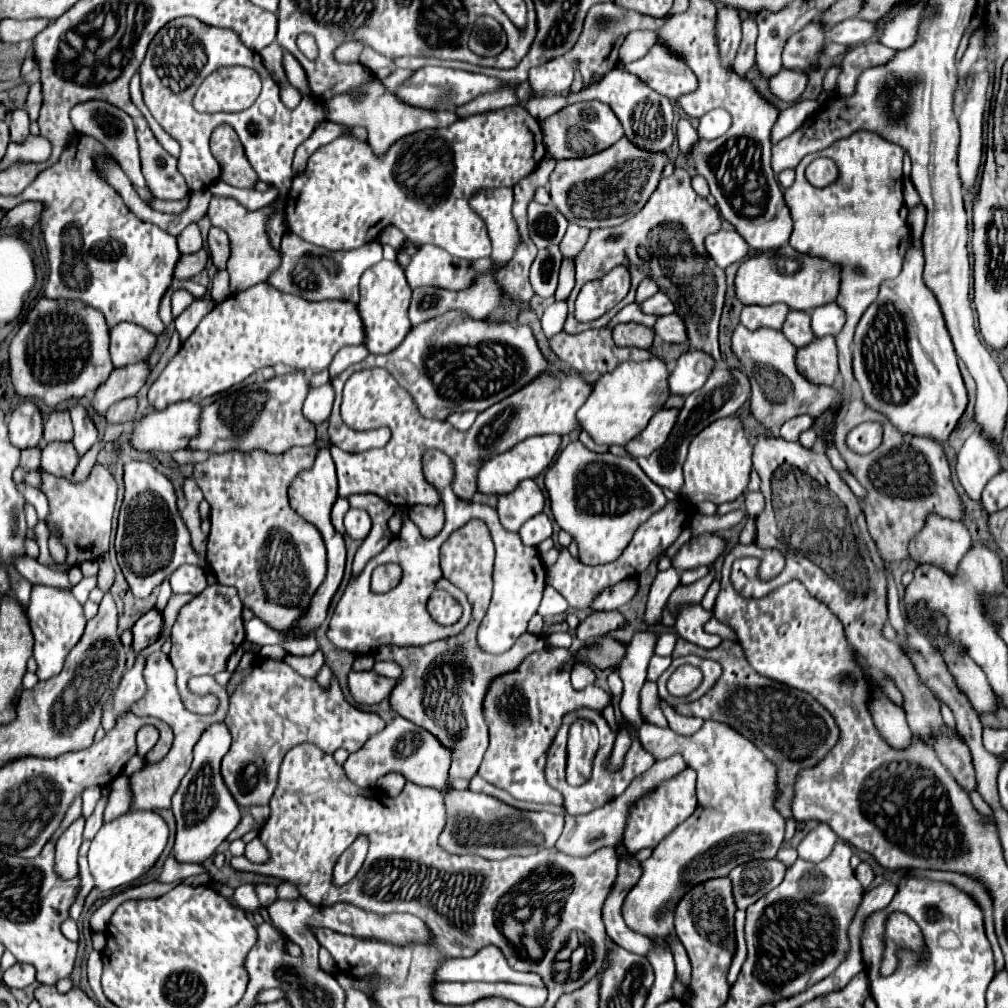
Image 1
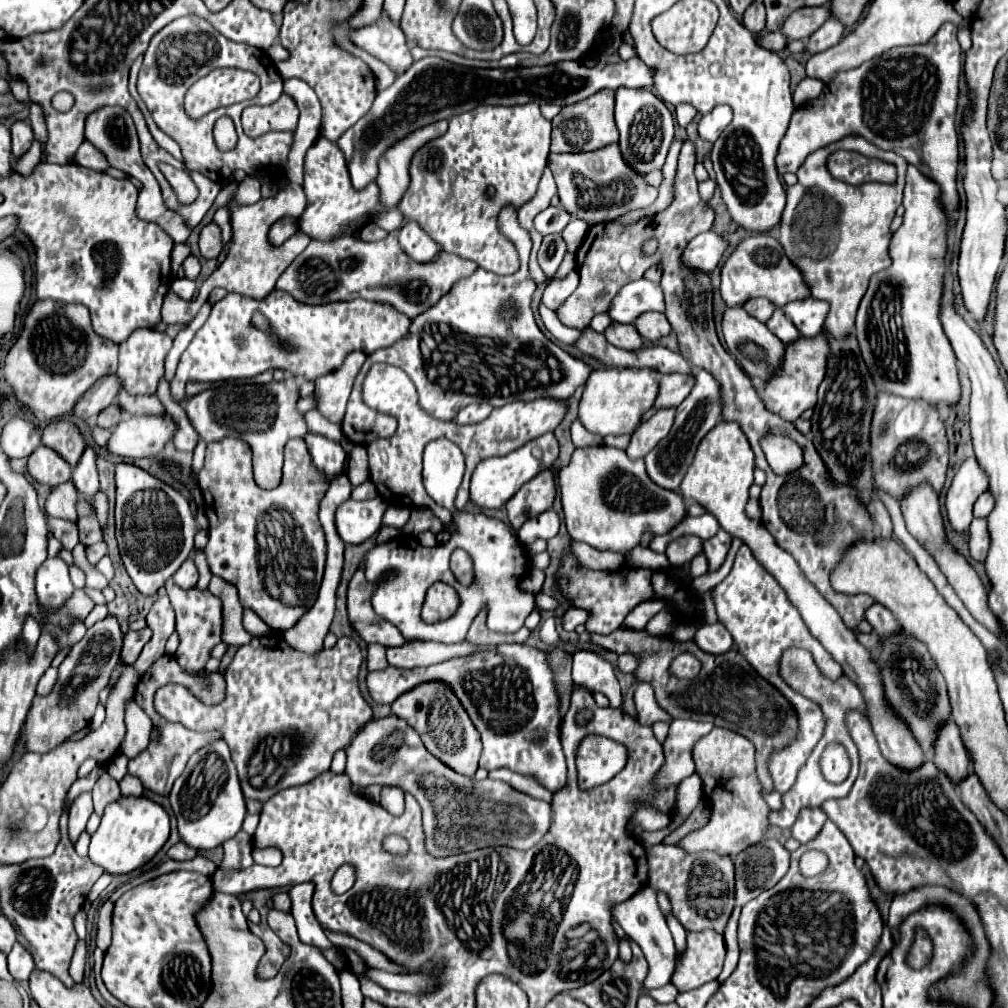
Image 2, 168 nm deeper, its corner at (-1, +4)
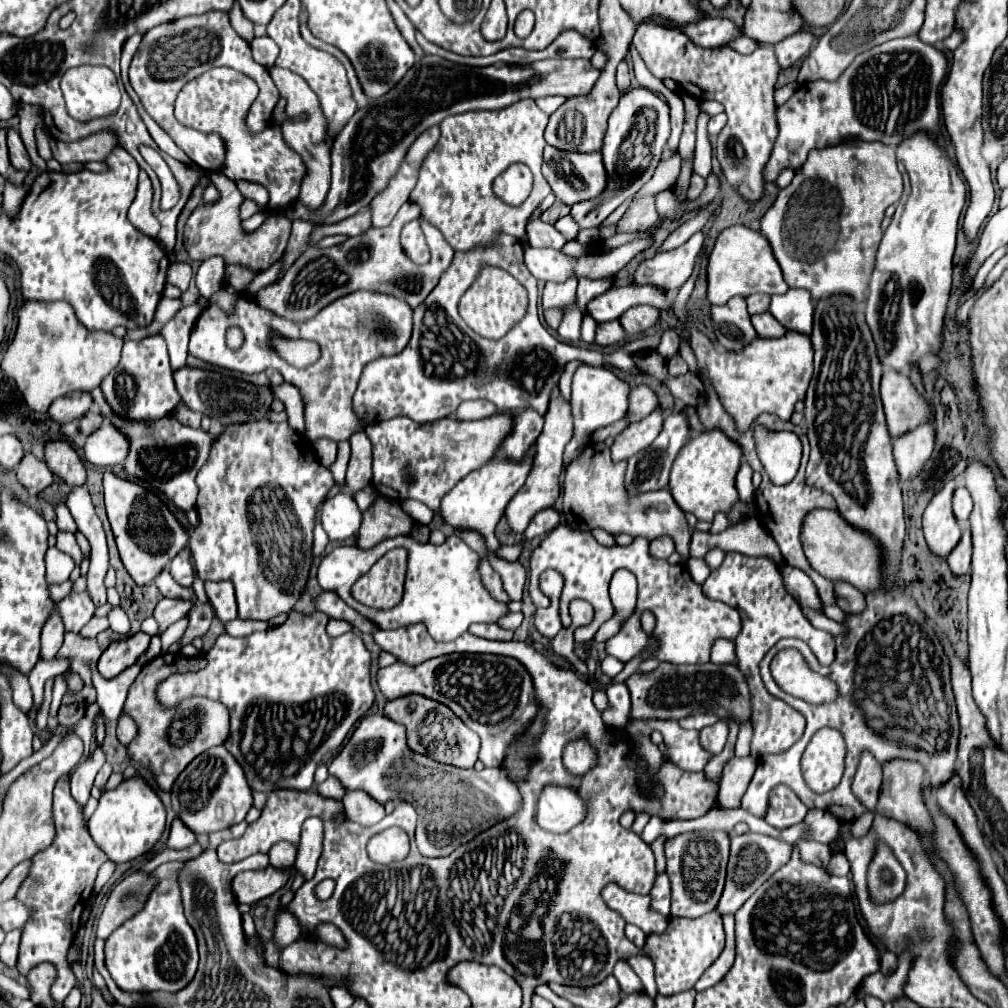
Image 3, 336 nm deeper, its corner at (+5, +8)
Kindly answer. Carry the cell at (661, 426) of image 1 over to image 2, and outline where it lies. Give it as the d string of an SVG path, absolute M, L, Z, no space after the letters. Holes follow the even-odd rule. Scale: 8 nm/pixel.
M667 408L667 410L657 410L647 422L643 422L631 436L631 442L627 446L627 456L631 460L643 458L645 454L649 454L671 430L673 426L673 418L675 418L675 410Z

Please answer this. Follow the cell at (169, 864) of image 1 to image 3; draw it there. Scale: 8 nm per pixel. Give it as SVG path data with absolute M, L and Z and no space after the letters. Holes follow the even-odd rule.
M173 820L171 824L171 834L167 840L169 848L189 848L195 844L195 834L189 832L189 828L185 828L185 824L181 824L181 820Z

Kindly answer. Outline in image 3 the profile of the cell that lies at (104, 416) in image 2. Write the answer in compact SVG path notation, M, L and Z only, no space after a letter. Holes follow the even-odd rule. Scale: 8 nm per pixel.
M87 412L85 416L83 416L83 420L81 420L81 424L79 424L79 430L83 432L83 434L91 434L91 432L95 432L101 424L103 424L103 416L101 414L97 414L97 412Z

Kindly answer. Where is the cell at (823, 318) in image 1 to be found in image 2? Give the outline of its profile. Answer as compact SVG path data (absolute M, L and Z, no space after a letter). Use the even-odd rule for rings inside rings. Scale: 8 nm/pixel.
M805 298L805 300L795 300L791 304L785 304L783 312L787 314L789 320L793 320L801 336L809 338L809 336L817 336L823 330L829 304L825 300Z

